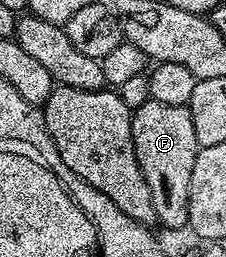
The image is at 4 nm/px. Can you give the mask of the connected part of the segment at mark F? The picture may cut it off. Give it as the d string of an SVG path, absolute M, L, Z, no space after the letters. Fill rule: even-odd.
M144 102L133 115L133 143L143 180L151 188L151 202L155 204L157 222L169 230L185 230L189 224L187 200L191 192L191 168L199 149L195 140L195 124L191 124L188 106Z

